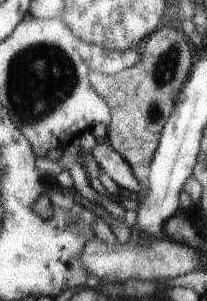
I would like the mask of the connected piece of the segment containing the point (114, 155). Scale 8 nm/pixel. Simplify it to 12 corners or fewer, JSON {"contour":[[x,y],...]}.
{"contour":[[109,139],[91,154],[121,188],[145,189]]}

